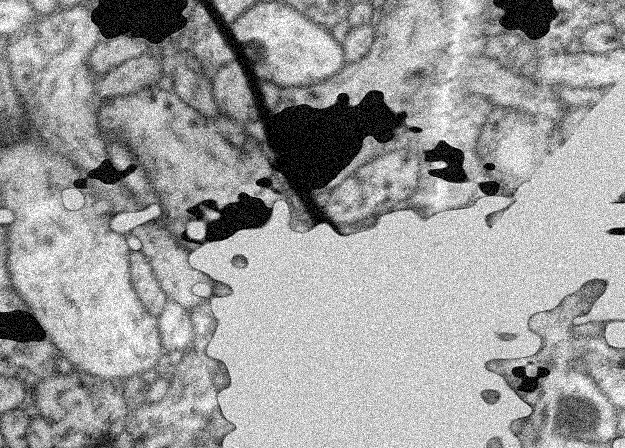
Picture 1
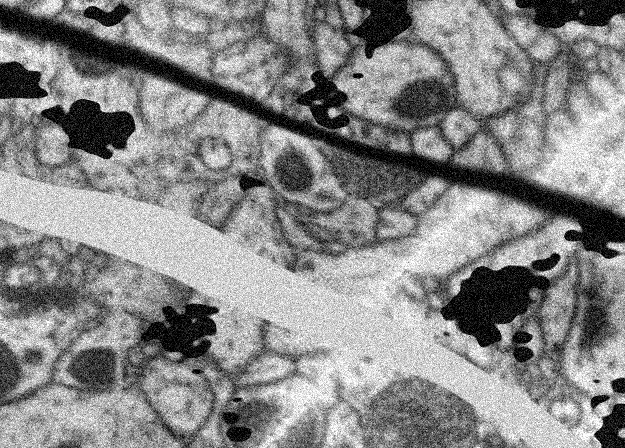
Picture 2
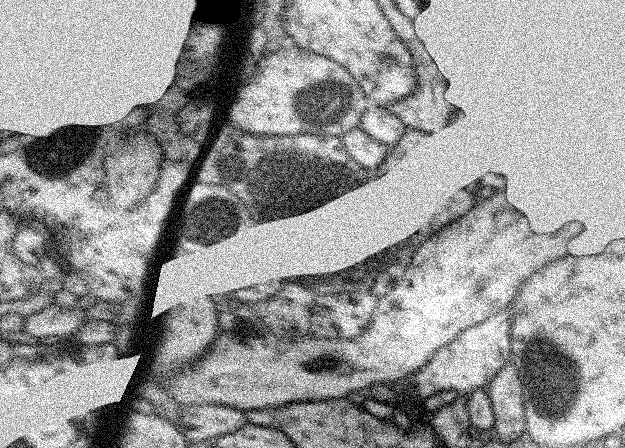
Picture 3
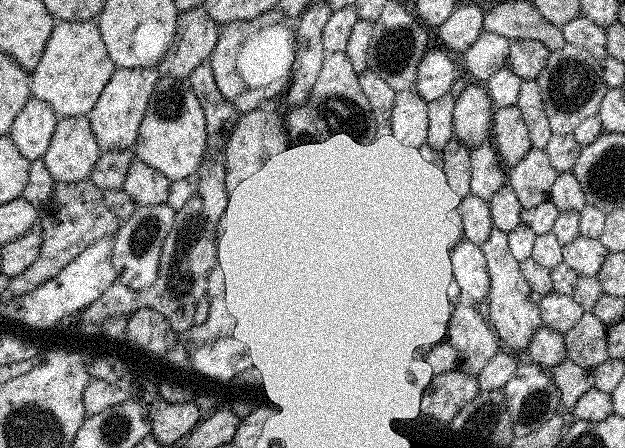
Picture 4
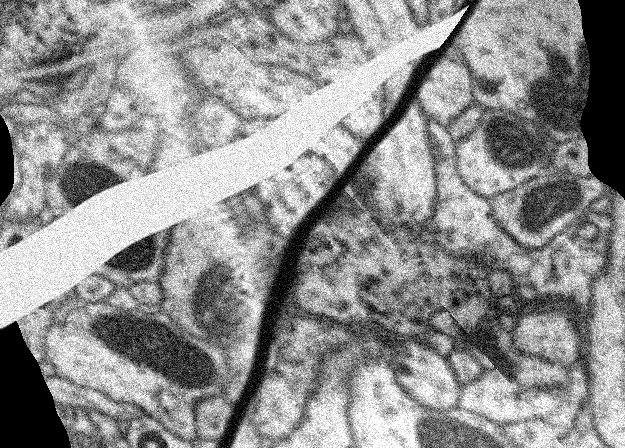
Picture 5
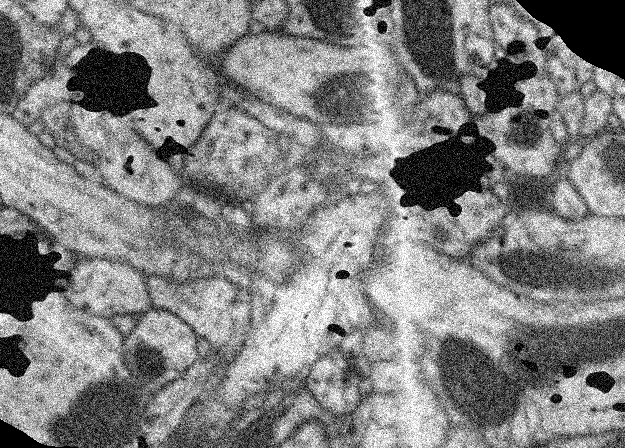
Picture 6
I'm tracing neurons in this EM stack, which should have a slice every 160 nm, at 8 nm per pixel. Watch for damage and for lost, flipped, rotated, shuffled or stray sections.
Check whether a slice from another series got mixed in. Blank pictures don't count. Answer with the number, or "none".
4

